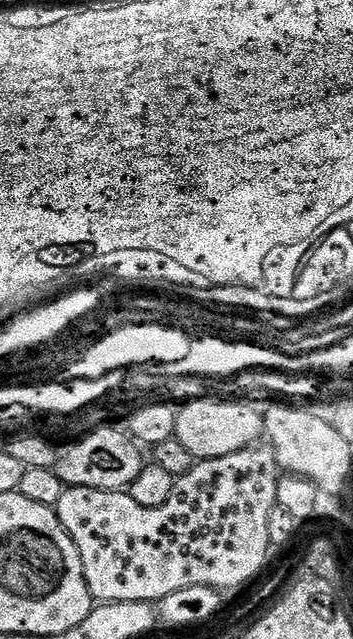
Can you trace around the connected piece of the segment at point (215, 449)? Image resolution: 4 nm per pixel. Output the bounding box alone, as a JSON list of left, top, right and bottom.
[175,399,265,459]

